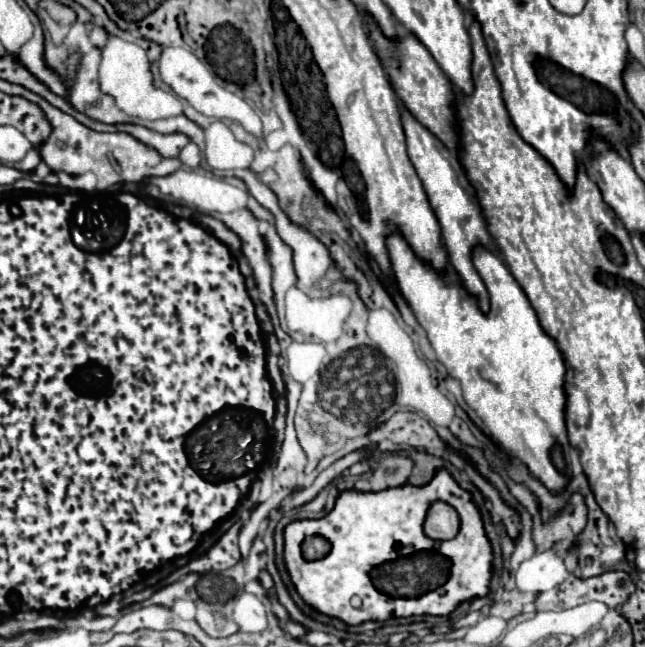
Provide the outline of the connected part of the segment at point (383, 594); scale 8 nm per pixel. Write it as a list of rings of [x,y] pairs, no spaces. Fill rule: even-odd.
[[[446,469],[436,471],[434,479],[424,487],[394,487],[378,493],[360,493],[360,491],[344,491],[336,499],[334,509],[322,517],[312,521],[292,521],[284,529],[284,561],[288,567],[296,591],[300,597],[314,607],[316,611],[336,617],[346,625],[360,625],[364,621],[386,621],[390,617],[412,617],[412,615],[450,615],[460,603],[472,601],[476,597],[484,597],[490,585],[490,567],[492,567],[492,547],[482,527],[482,517],[472,503],[468,491],[464,491]],[[432,501],[446,501],[460,515],[460,533],[450,541],[438,541],[436,547],[428,545],[428,537],[422,531],[426,509]],[[320,535],[330,541],[332,549],[320,561],[304,561],[300,553],[300,545],[304,537]],[[358,597],[362,601],[360,607],[354,607],[352,599]]]

